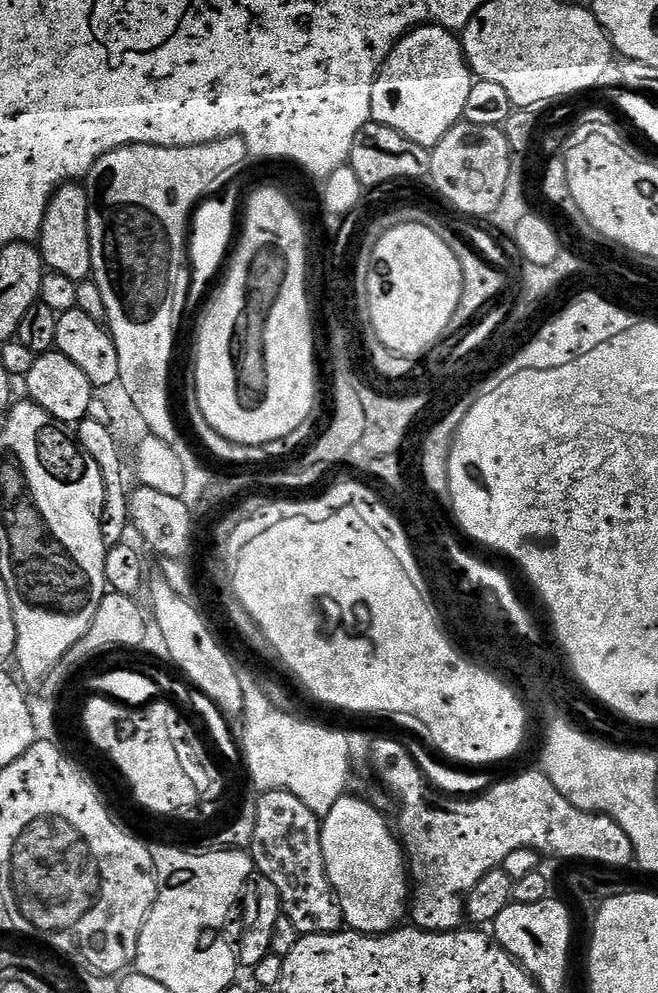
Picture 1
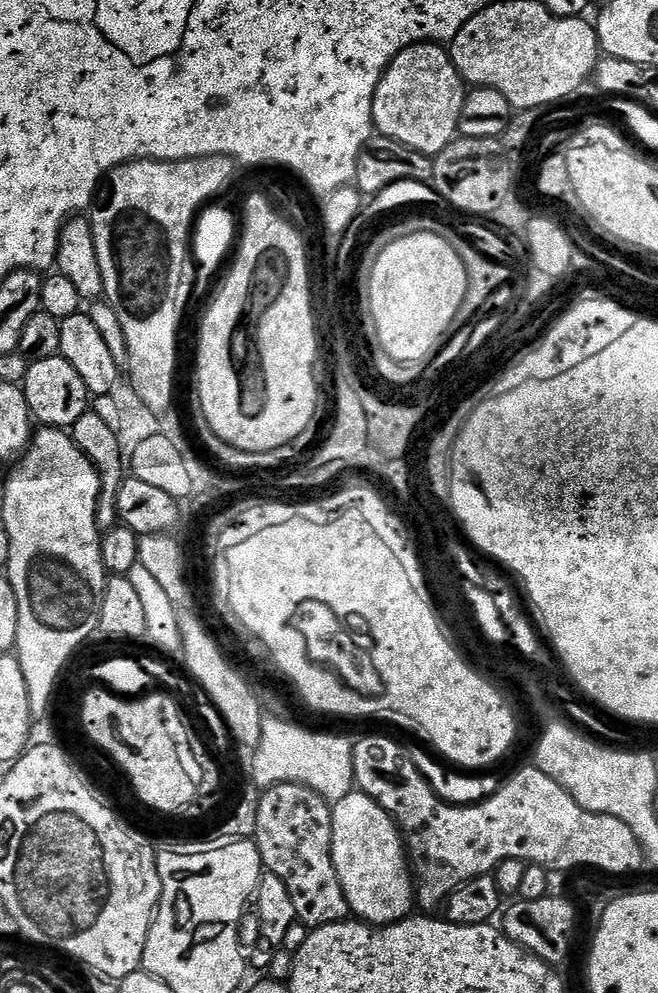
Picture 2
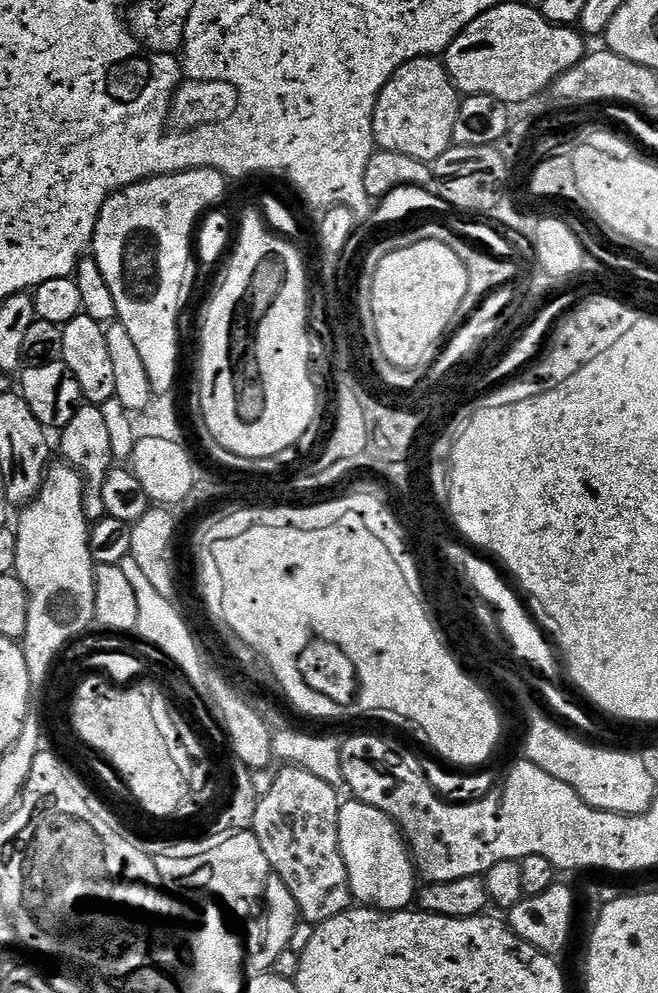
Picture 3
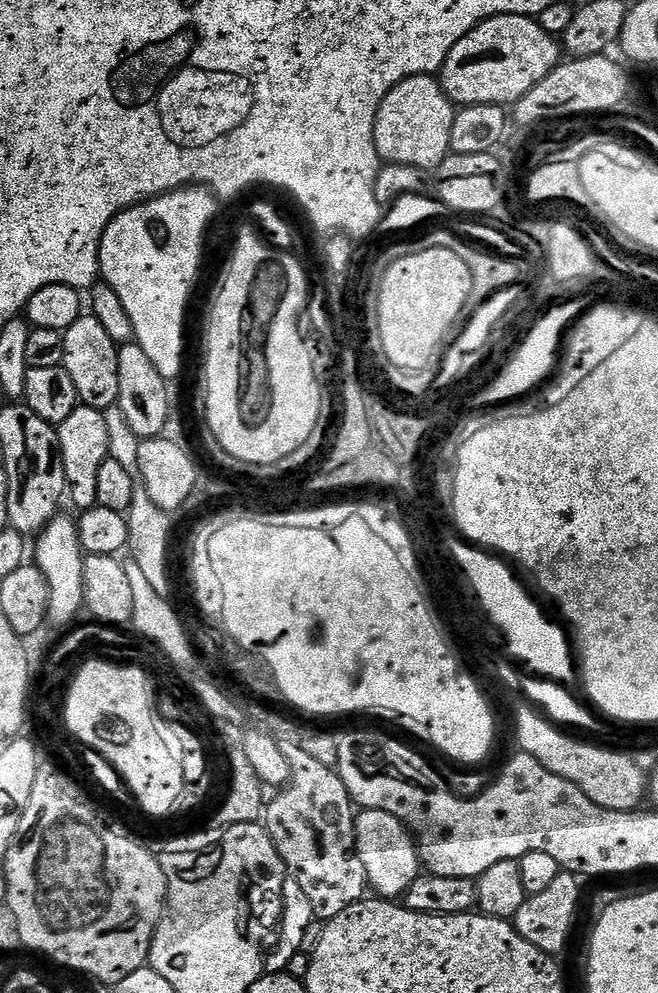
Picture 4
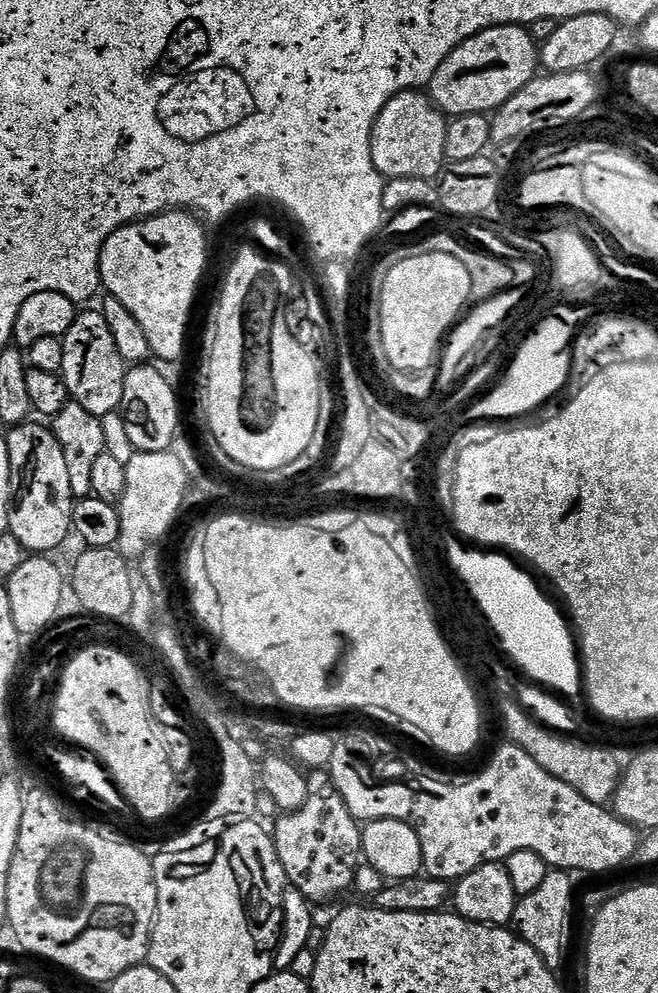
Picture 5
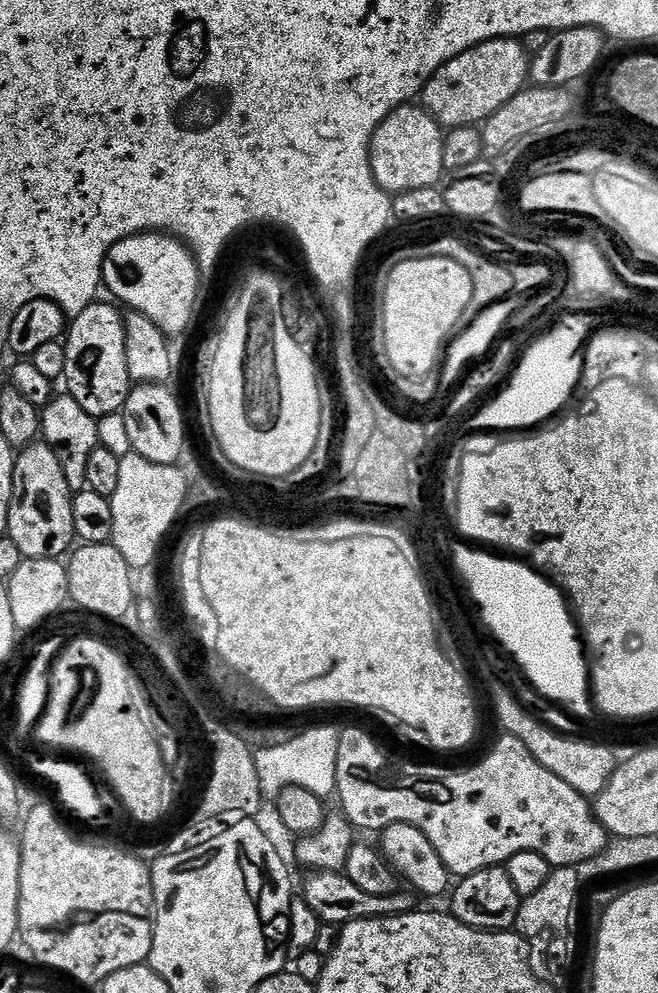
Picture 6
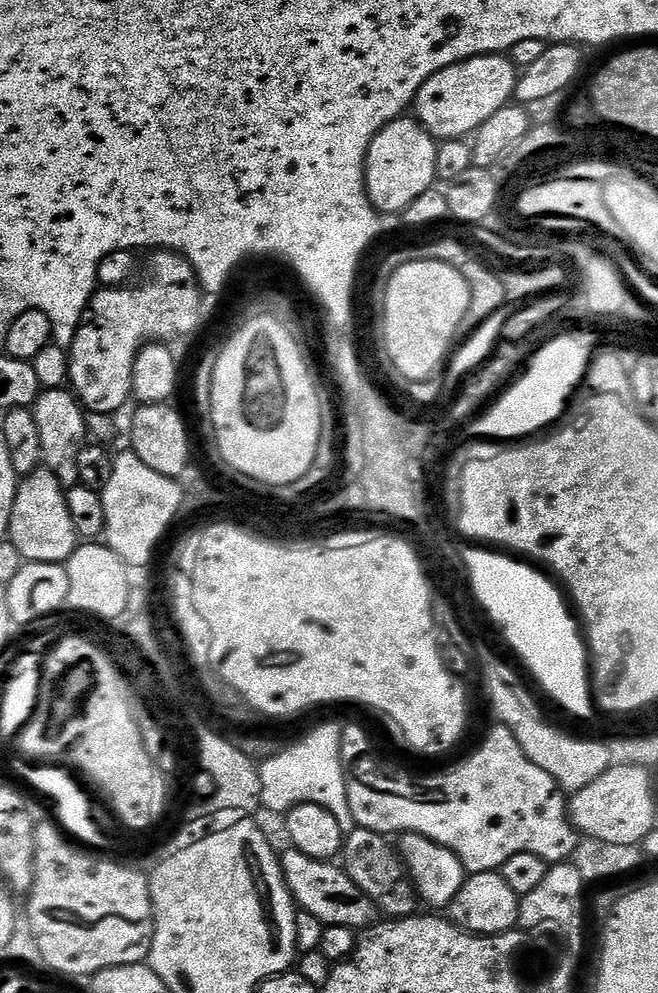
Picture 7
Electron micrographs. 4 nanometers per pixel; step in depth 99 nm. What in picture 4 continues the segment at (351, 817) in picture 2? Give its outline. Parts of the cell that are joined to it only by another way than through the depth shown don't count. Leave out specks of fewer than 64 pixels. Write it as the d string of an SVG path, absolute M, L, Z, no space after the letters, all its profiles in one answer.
M373 808L363 809L356 817L356 852L360 855L362 866L366 870L368 888L380 898L400 898L404 891L412 885L414 878L421 875L422 865L420 856L416 852L416 841L412 839L412 833L405 828L404 823L394 814L386 814L382 810Z

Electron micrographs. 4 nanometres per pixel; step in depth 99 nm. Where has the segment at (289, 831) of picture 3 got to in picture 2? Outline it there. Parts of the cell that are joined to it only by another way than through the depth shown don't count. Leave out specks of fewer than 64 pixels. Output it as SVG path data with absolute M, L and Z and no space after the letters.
M275 784L260 792L254 843L260 863L286 886L297 921L309 930L349 919L350 909L332 861L332 810L329 801L301 784Z

